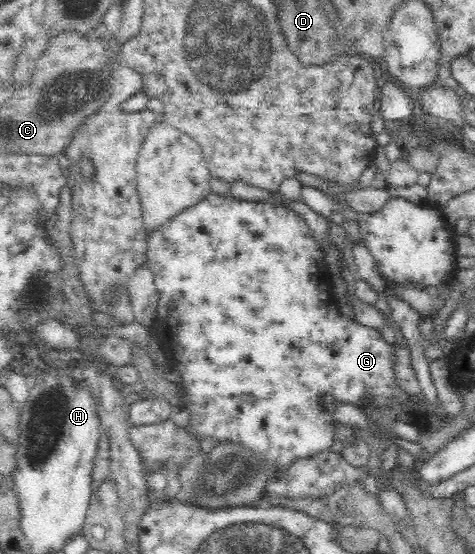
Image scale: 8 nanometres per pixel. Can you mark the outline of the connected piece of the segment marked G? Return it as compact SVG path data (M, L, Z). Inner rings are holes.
M209 189L204 199L172 217L168 223L160 227L147 240L148 266L154 274L155 287L160 295L160 303L157 307L158 319L162 321L164 329L170 331L172 335L176 333L176 327L178 327L178 331L182 331L180 333L180 349L184 351L184 355L194 355L194 361L192 361L192 357L180 359L179 372L184 375L181 384L187 391L187 407L191 414L190 424L192 424L192 428L201 435L201 438L215 437L222 441L242 441L245 445L250 445L250 448L264 452L264 456L276 458L284 471L293 459L316 453L333 445L333 421L330 421L326 411L322 411L317 406L318 393L330 392L340 401L353 403L366 392L372 392L378 402L392 404L400 411L404 407L409 407L405 393L393 383L389 343L380 336L376 327L362 326L358 321L353 322L346 319L338 312L338 303L330 294L329 289L332 285L332 275L324 264L324 250L318 245L315 238L311 229L307 227L306 221L289 207L282 204L278 205L275 202L239 199L231 192L217 193ZM194 329L196 329L196 351L192 347L194 337L190 335L190 333L194 333Z

